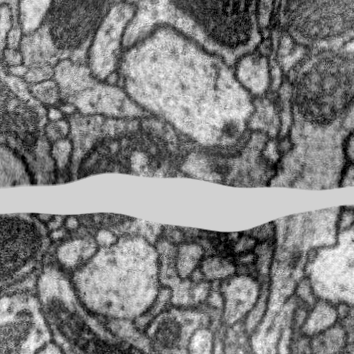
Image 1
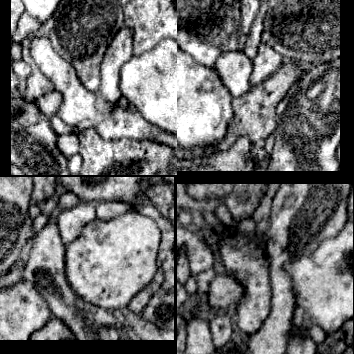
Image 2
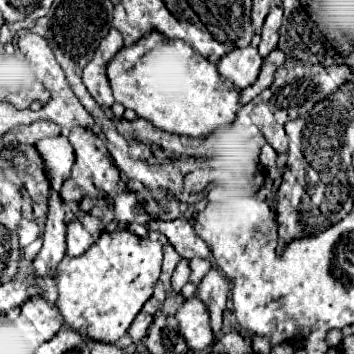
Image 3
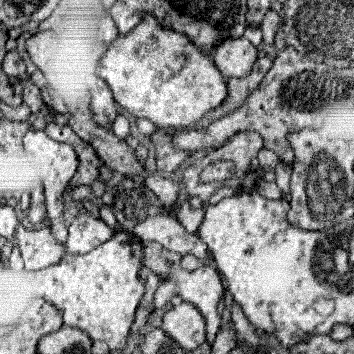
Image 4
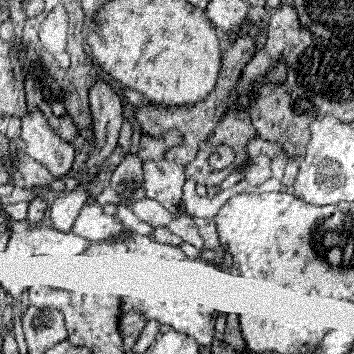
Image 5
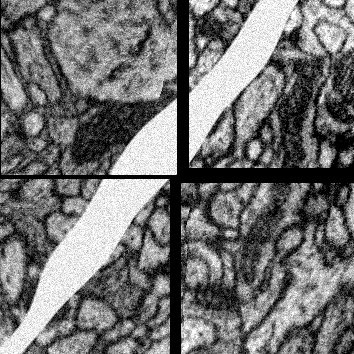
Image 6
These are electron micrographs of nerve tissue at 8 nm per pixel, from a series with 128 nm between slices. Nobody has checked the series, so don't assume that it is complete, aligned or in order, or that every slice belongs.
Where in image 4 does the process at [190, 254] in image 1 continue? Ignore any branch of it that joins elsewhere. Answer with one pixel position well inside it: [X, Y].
[169, 289]

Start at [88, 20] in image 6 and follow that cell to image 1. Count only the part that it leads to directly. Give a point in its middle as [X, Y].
[196, 92]

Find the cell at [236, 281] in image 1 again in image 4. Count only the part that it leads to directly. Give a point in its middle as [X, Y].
[203, 288]

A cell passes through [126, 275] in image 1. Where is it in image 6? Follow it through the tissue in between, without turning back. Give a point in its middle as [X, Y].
[93, 314]

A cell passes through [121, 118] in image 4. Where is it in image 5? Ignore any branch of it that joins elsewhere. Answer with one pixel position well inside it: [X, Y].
[125, 138]

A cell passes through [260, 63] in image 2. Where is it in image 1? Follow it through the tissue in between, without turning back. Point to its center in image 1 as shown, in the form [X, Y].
[290, 54]

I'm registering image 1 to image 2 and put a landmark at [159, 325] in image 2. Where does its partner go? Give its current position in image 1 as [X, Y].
[163, 349]

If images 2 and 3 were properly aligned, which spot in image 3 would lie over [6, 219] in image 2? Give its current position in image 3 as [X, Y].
[9, 234]

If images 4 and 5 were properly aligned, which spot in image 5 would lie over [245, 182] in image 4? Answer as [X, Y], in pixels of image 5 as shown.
[246, 174]

